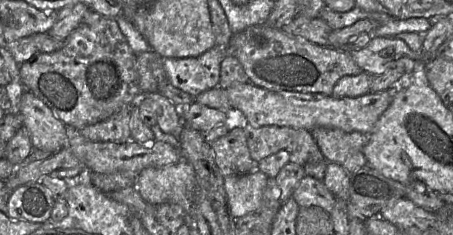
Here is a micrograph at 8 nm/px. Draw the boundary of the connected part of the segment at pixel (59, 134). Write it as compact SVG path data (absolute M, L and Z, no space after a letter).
M29 90L21 96L19 114L34 148L55 153L66 147L69 127Z

